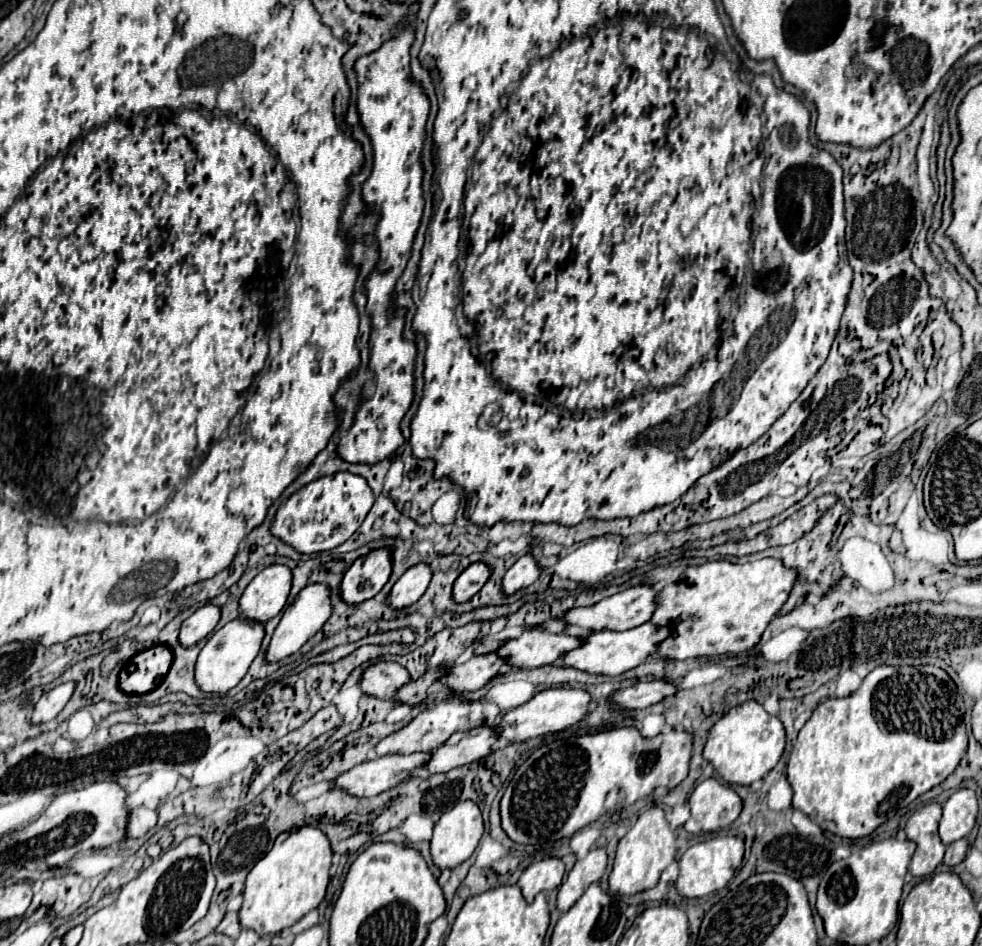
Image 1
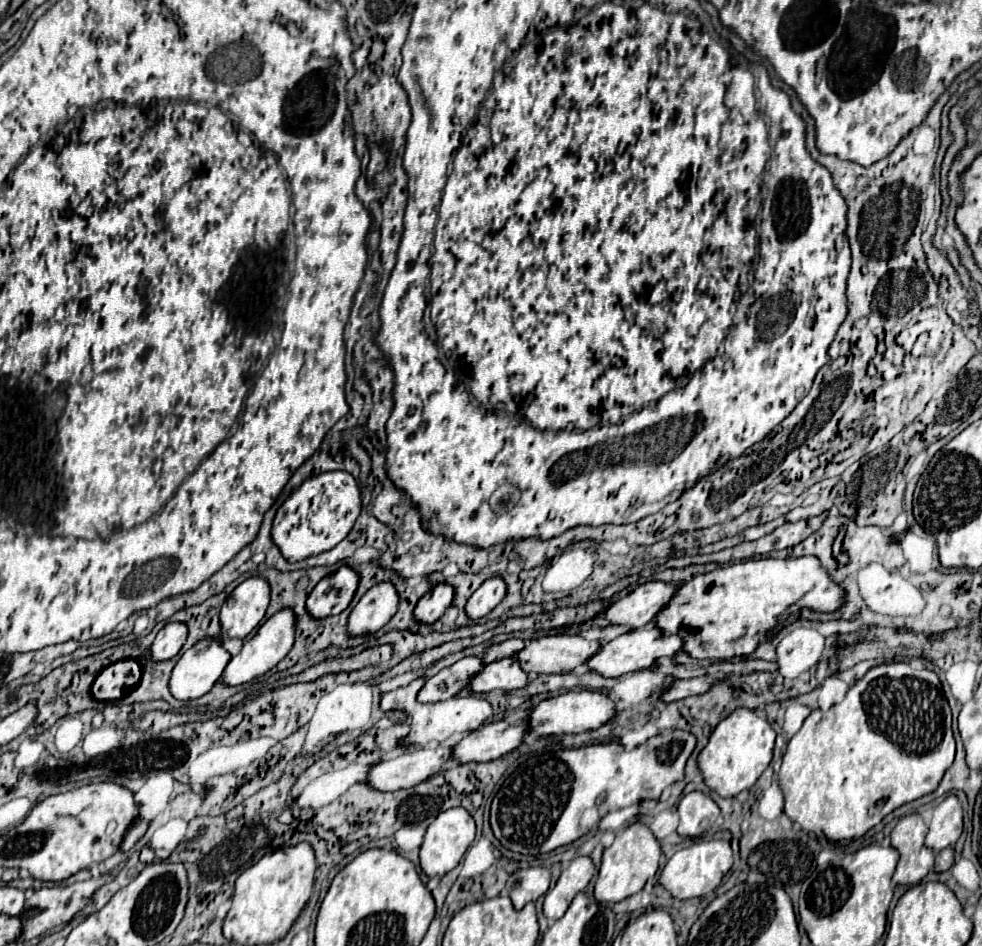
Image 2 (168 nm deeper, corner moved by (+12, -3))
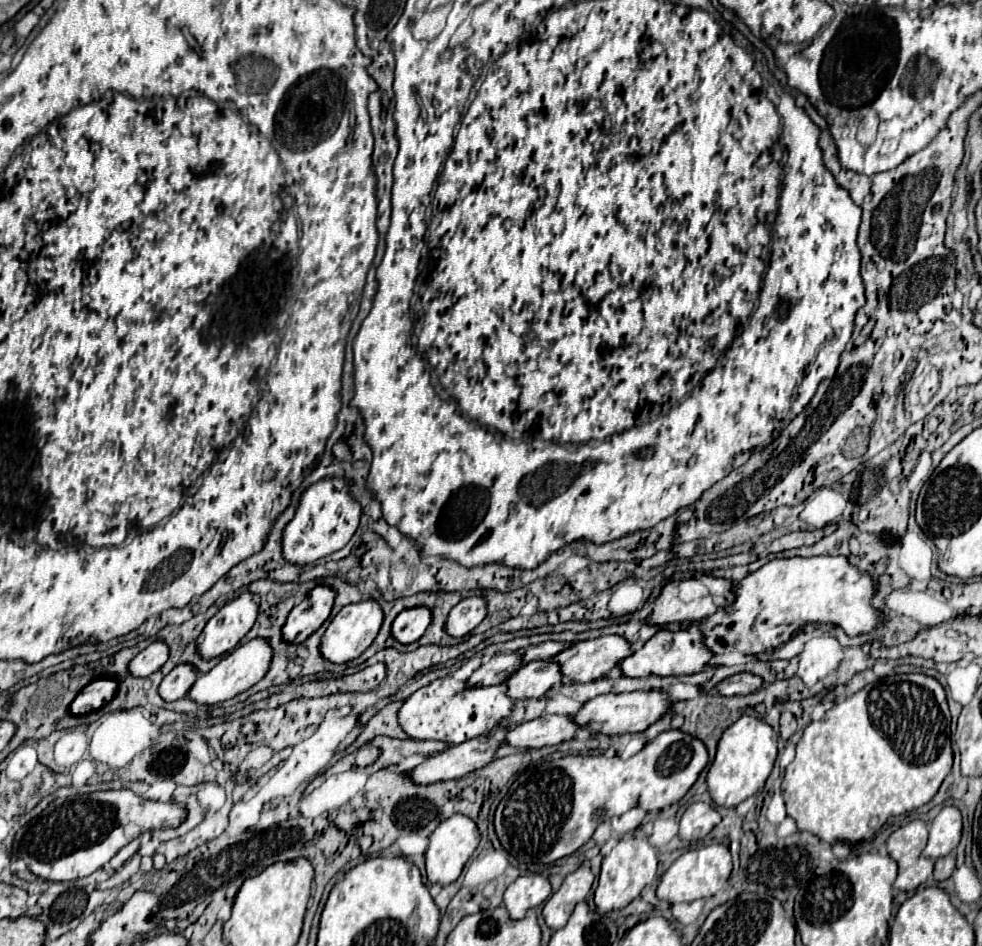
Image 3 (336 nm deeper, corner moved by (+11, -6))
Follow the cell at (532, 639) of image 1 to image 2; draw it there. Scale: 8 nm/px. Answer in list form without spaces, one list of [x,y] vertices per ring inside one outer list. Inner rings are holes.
[[[558,634],[528,642],[526,648],[516,654],[516,658],[522,664],[522,670],[532,676],[568,674],[576,666],[586,664],[600,648],[602,644],[598,640]]]

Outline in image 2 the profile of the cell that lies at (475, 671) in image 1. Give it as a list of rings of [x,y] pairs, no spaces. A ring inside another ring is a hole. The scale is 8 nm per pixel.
[[[504,658],[492,664],[486,664],[486,668],[472,680],[470,688],[478,694],[486,692],[510,692],[524,688],[528,684],[528,674],[520,668],[520,662],[516,658]]]

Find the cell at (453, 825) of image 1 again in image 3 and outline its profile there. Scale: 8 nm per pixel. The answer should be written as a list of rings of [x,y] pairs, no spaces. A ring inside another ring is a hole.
[[[451,815],[443,823],[439,823],[437,829],[431,833],[429,847],[425,851],[427,879],[431,883],[439,883],[439,885],[453,883],[461,875],[461,871],[463,871],[467,859],[473,855],[475,847],[479,845],[479,839],[481,837],[479,837],[479,829],[477,829],[475,821],[465,817],[465,815]]]

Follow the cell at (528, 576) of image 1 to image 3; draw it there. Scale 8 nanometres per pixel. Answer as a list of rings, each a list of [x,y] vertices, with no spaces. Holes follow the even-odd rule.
[[[473,595],[457,603],[447,619],[445,631],[453,637],[465,637],[487,617],[487,601],[481,595]]]

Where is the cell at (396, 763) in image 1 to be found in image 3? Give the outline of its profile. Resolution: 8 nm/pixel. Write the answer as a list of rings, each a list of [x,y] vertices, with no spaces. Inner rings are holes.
[[[469,739],[459,745],[449,745],[445,751],[425,759],[411,771],[407,771],[407,779],[413,785],[431,785],[437,781],[459,779],[477,767],[483,767],[493,759],[493,753],[501,743],[495,741],[477,741]]]

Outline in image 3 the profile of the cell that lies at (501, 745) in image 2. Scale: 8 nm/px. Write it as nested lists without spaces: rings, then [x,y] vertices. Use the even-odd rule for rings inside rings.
[[[543,715],[533,721],[525,721],[505,733],[503,745],[521,747],[521,749],[537,749],[545,745],[557,745],[573,737],[579,727],[571,721],[571,717],[563,715]]]

